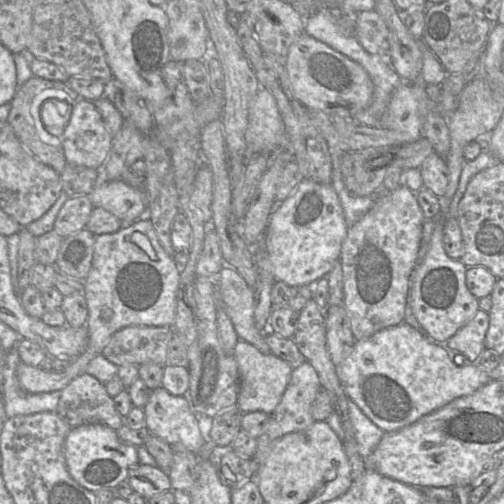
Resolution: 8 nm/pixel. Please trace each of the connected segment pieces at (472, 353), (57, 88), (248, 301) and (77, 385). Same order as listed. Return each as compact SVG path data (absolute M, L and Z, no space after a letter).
M479 309L475 316L447 341L447 345L450 349L463 353L471 363L477 363L485 349L488 326L488 313Z
M33 76L17 89L11 101L11 110L7 122L20 142L36 161L51 167L58 174L61 174L67 164L61 142L57 136L50 134L45 129L45 125L41 121L41 107L49 99L62 101L72 107L81 98L78 97L66 82Z
M224 266L217 276L219 292L237 336L262 354L272 354L264 340L264 334L255 326L255 297L244 278L234 266Z
M85 372L61 390L56 412L70 428L104 424L117 431L124 418L116 411L105 385Z

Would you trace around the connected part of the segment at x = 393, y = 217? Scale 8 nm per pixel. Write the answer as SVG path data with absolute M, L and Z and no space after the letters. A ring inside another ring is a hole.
M401 184L388 191L382 189L372 208L352 227L341 247L343 272L343 306L350 320L355 340L404 322L410 276L418 264L423 223L416 192Z

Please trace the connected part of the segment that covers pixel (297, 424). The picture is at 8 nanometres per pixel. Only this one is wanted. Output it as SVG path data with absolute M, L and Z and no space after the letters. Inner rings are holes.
M307 360L292 369L290 380L279 404L269 414L266 430L257 438L257 449L252 459L255 459L258 468L264 463L275 441L288 433L304 431L315 422L311 408L320 390L319 376Z

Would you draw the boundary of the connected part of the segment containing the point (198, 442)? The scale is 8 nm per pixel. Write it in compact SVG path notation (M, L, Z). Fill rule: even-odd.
M163 387L151 391L143 407L145 427L169 445L181 444L198 454L205 444L196 415L184 396L174 396Z

